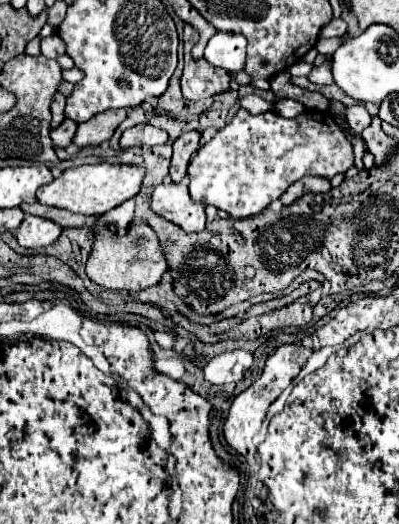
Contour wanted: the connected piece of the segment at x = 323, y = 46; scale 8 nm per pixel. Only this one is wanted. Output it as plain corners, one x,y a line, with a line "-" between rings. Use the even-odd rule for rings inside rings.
318,39
315,45
319,54
332,55
346,39

